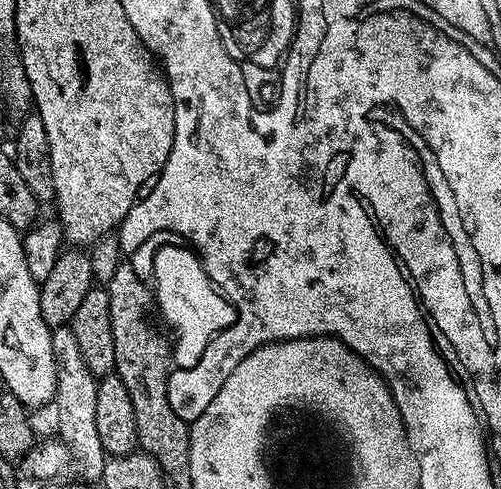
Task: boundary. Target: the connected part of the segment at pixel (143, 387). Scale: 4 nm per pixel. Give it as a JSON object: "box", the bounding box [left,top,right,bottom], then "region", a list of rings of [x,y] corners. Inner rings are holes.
{"box":[108,264,190,468],"region":[[[129,264],[116,268],[116,276],[108,283],[112,312],[112,344],[116,344],[115,371],[124,380],[128,396],[132,396],[132,412],[136,412],[139,447],[152,454],[164,468],[189,467],[190,428],[172,412],[168,376],[172,369],[172,342],[163,317],[158,313],[158,300],[151,283],[146,282]]]}

